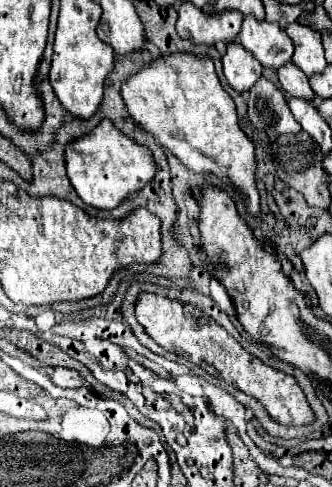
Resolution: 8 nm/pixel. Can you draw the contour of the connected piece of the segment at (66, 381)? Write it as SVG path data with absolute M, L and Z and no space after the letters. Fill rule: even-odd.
M53 368L53 374L49 374L51 382L55 386L61 386L61 388L77 388L77 386L83 386L83 380L81 376L77 374L77 370L71 370L71 368Z

